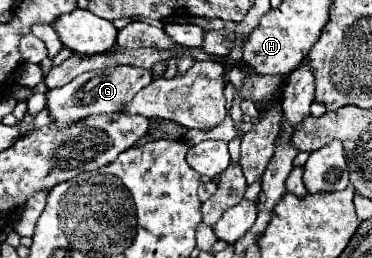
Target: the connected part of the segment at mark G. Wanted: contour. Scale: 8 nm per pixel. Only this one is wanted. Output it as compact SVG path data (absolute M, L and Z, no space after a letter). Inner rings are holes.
M115 66L115 68L105 68L105 70L91 70L85 74L79 74L73 82L53 88L47 92L47 108L53 116L53 122L57 126L65 126L71 122L77 122L79 118L87 118L93 114L103 114L103 112L121 112L133 96L149 86L153 80L149 68L135 68L135 66Z

